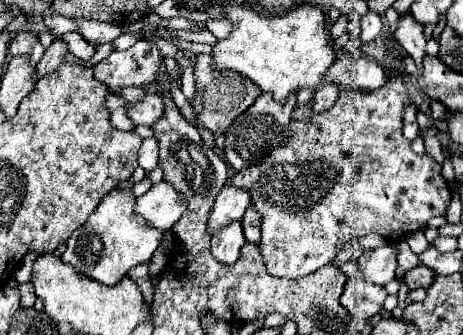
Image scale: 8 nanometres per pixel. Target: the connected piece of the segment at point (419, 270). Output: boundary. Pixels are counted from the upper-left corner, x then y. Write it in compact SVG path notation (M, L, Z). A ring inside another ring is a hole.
M419 264L419 266L411 268L411 270L407 270L403 278L405 278L405 282L407 282L407 286L411 290L415 290L415 288L429 288L431 282L433 282L433 272L427 266Z

